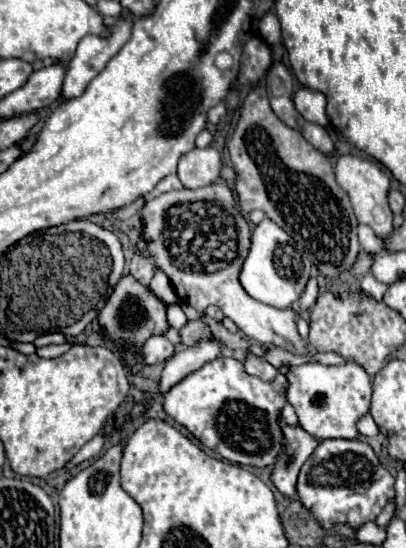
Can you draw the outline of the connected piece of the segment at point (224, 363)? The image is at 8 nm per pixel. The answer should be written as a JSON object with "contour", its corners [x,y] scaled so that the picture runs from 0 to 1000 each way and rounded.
{"contour":[[[542,650],[429,701],[404,723],[404,748],[438,774],[458,777],[507,818],[542,818],[547,836],[596,850],[670,850],[695,821],[685,755],[704,734],[700,712],[709,704],[700,682],[685,682],[675,693],[670,701],[645,697],[606,682],[591,657]]]}

